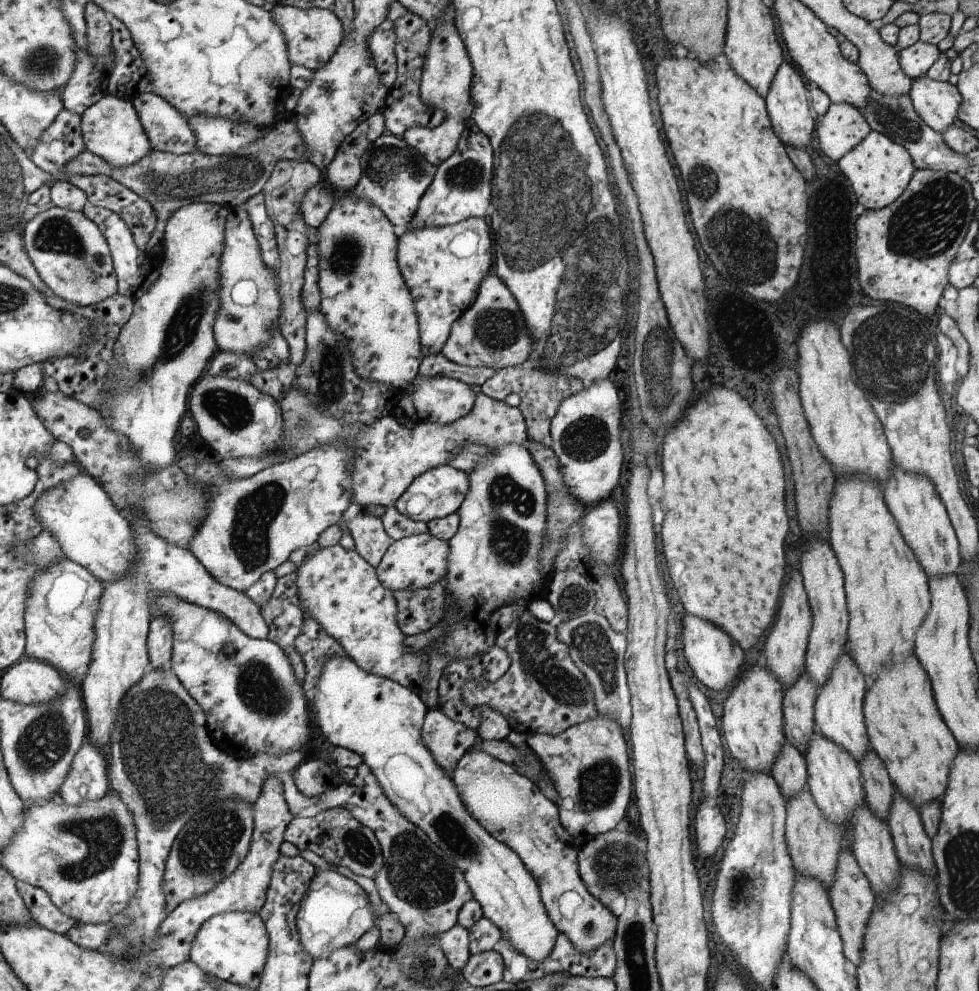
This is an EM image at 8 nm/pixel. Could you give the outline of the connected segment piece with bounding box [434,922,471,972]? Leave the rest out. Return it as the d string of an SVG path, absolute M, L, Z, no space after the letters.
M457 922L450 931L434 936L438 936L439 947L443 950L448 962L450 962L450 966L456 972L460 972L471 955L468 948L468 929Z

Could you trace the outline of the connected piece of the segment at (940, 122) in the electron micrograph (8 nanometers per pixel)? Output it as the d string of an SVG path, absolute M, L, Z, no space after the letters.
M928 75L913 79L908 95L918 116L940 134L952 126L962 102L956 85L932 80Z

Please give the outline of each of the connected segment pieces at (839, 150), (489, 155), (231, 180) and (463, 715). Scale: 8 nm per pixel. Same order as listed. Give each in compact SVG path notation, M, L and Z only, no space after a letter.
M831 103L816 121L816 136L822 152L838 162L871 131L860 110L848 103Z
M473 122L459 140L457 150L435 172L434 182L418 206L416 215L408 224L410 229L425 229L453 225L470 217L485 217L491 210L494 155L491 142L483 129Z
M290 118L283 119L272 127L262 139L255 143L247 144L242 151L236 151L230 155L214 156L208 153L203 153L198 150L194 150L192 153L186 153L185 155L177 155L174 153L167 153L166 151L157 151L152 149L150 153L145 154L140 160L134 161L131 165L125 167L115 167L109 162L106 162L103 158L100 158L97 154L90 152L86 149L83 153L80 153L74 160L71 160L64 168L63 171L67 174L67 178L70 175L106 175L123 184L126 188L129 188L132 192L135 192L140 198L151 203L154 209L154 214L157 218L156 226L150 235L146 254L148 259L153 263L156 263L159 257L162 256L165 242L165 226L168 219L179 208L186 206L190 203L214 203L217 205L224 205L228 208L240 206L250 200L253 196L264 190L265 184L271 175L272 169L275 167L275 163L280 159L288 160L300 160L308 161L308 148L302 155L296 153L295 148L303 144L302 136L296 128L295 122Z
M478 655L469 661L452 661L449 663L439 679L438 706L447 717L457 723L466 725L470 730L477 732L479 725L478 707L470 708L463 704L461 688L468 676L478 676L484 655Z

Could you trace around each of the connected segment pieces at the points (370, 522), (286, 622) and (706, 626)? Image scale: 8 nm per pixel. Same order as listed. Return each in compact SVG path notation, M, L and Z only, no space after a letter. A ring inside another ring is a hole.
M351 503L351 506L344 511L343 521L347 524L349 535L355 542L355 551L368 564L378 566L394 541L385 531L381 518L369 513L365 506Z
M304 549L292 552L289 561L296 565L296 571L278 578L275 584L274 592L269 598L268 604L260 607L262 608L264 620L270 625L270 632L267 639L273 640L276 644L279 644L280 648L283 648L283 651L290 657L291 664L295 669L295 675L298 677L300 684L303 684L305 679L305 664L302 656L300 656L296 650L295 640L298 633L301 631L304 610L302 609L301 600L299 599L298 594L297 572L306 556L307 552Z
M686 614L684 628L682 628L682 640L682 652L685 654L685 659L694 676L702 684L712 688L712 690L724 690L734 684L734 680L739 680L742 666L744 666L744 652L724 630L720 630L718 626L706 622L698 616Z

